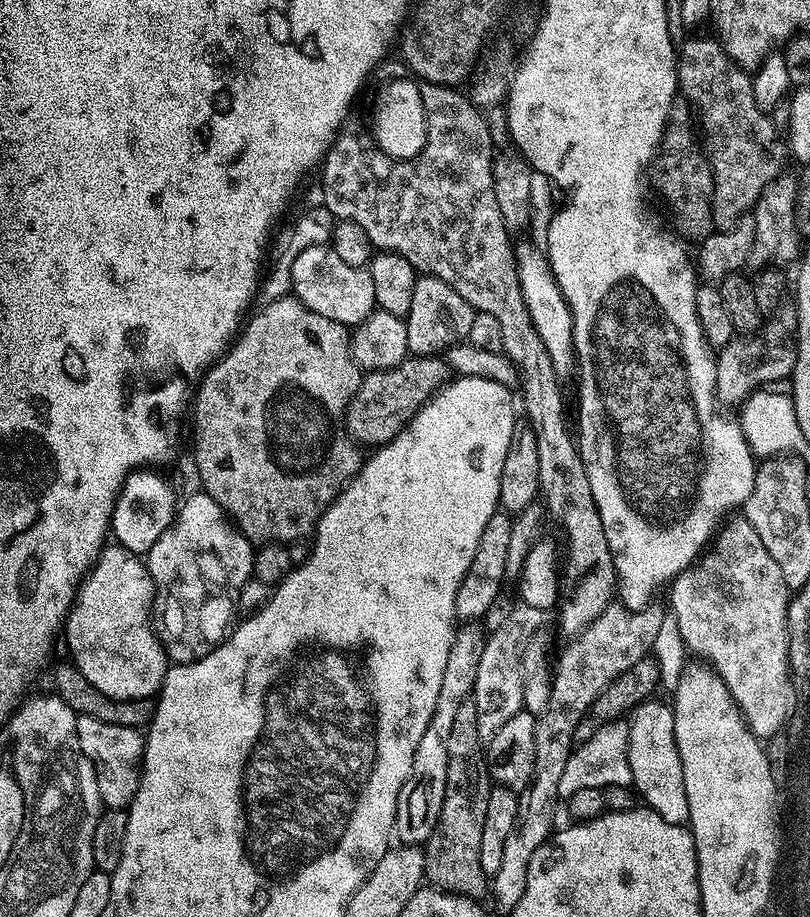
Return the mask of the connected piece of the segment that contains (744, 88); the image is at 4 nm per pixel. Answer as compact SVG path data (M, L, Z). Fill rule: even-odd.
M692 36L678 48L678 88L688 99L688 104L696 108L700 119L702 155L712 170L712 226L715 231L725 232L736 224L741 216L755 209L756 200L773 178L781 175L780 163L786 160L786 144L781 133L772 124L771 115L758 106L752 93L752 78L745 69L732 61L719 39L708 36Z

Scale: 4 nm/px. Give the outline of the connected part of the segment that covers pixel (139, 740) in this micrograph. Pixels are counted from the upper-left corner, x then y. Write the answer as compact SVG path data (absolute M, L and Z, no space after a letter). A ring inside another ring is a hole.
M77 716L76 733L80 749L84 751L86 758L90 758L96 771L101 805L105 809L127 809L140 785L140 770L144 758L144 736L141 729L98 722L98 718L89 716Z

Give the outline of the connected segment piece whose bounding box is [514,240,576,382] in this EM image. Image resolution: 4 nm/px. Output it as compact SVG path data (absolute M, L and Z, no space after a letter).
M526 240L522 243L519 241L515 245L514 251L523 302L526 304L531 321L534 322L534 328L538 332L543 346L546 347L556 376L562 382L567 381L566 378L571 375L573 377L576 372L576 351L573 348L573 316L570 314L569 304L554 278L547 253L537 247L535 241Z

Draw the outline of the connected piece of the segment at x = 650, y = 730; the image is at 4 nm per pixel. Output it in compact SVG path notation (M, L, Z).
M649 698L637 704L627 721L631 787L638 793L639 799L662 814L666 822L687 825L690 802L686 802L686 782L682 782L682 758L678 758L674 711L656 699Z

